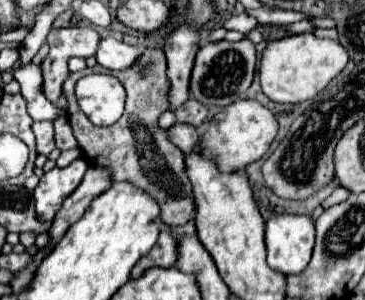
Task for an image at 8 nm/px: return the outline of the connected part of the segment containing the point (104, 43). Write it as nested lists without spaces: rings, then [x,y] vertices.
[[[102,37],[98,43],[96,61],[108,69],[126,69],[136,61],[136,57],[140,57],[140,53],[140,47],[132,47],[114,37]]]

